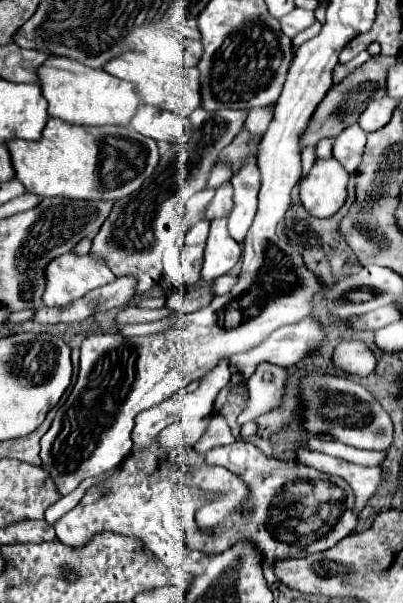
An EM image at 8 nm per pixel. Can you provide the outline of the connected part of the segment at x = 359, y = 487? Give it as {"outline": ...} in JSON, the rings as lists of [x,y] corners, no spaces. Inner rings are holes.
{"outline":[[[303,445],[295,451],[297,461],[303,461],[305,465],[311,465],[319,471],[325,473],[335,473],[341,475],[355,491],[357,497],[357,511],[361,511],[367,501],[373,497],[377,485],[381,483],[381,469],[379,467],[363,467],[363,465],[355,465],[331,455],[323,455],[323,453],[313,453],[307,451]]]}

